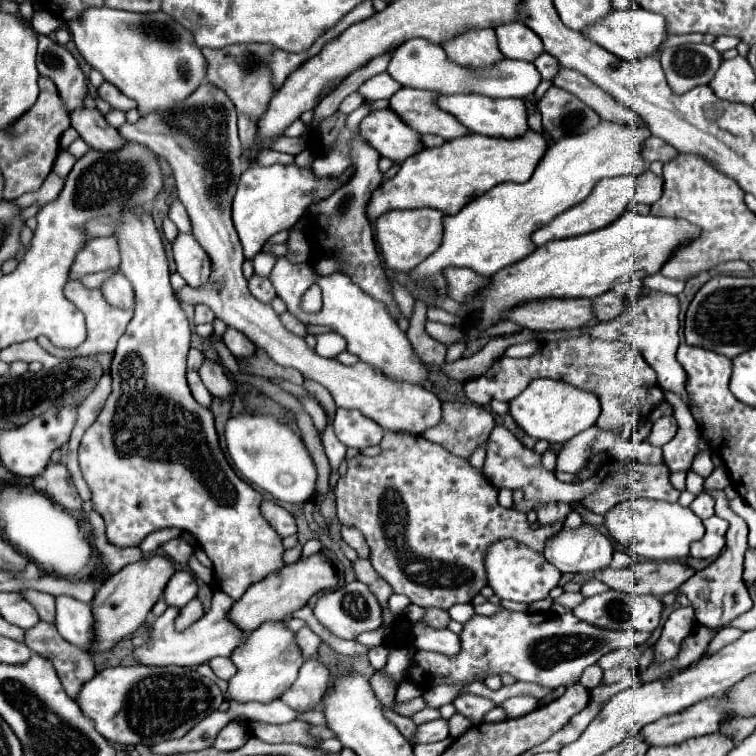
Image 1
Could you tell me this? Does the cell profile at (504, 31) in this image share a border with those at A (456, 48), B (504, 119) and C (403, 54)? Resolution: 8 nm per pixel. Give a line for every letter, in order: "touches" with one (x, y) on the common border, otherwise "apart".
A: touches (498, 44)
B: apart
C: touches (519, 59)

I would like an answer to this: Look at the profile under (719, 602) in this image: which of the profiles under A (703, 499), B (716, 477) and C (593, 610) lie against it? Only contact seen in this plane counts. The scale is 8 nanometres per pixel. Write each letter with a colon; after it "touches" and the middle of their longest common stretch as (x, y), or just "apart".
A: touches (714, 501)
B: touches (714, 489)
C: touches (662, 602)

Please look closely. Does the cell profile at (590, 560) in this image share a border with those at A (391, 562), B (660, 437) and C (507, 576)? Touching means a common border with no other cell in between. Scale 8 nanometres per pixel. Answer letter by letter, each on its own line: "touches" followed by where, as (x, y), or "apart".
A: touches (550, 536)
B: apart
C: touches (550, 562)

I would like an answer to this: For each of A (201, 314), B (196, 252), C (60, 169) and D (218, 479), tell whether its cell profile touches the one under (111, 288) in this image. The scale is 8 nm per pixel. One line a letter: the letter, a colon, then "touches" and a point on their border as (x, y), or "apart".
A: apart
B: apart
C: apart
D: touches (131, 286)

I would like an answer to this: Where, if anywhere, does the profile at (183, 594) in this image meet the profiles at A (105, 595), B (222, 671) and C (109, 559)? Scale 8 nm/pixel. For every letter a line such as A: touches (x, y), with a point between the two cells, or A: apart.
A: touches (166, 583)
B: apart
C: apart

